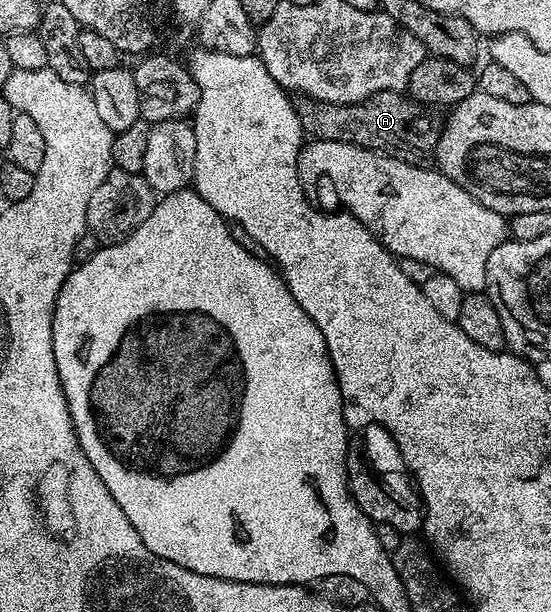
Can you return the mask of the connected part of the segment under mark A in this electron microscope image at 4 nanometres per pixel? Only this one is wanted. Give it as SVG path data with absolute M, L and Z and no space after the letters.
M375 92L368 100L357 104L331 104L321 100L311 100L308 96L300 96L295 101L296 113L300 119L300 126L309 137L330 142L346 142L350 146L362 146L375 152L386 152L388 155L405 160L407 164L423 165L424 160L433 155L436 143L440 137L441 125L436 124L433 114L423 104L399 92Z

